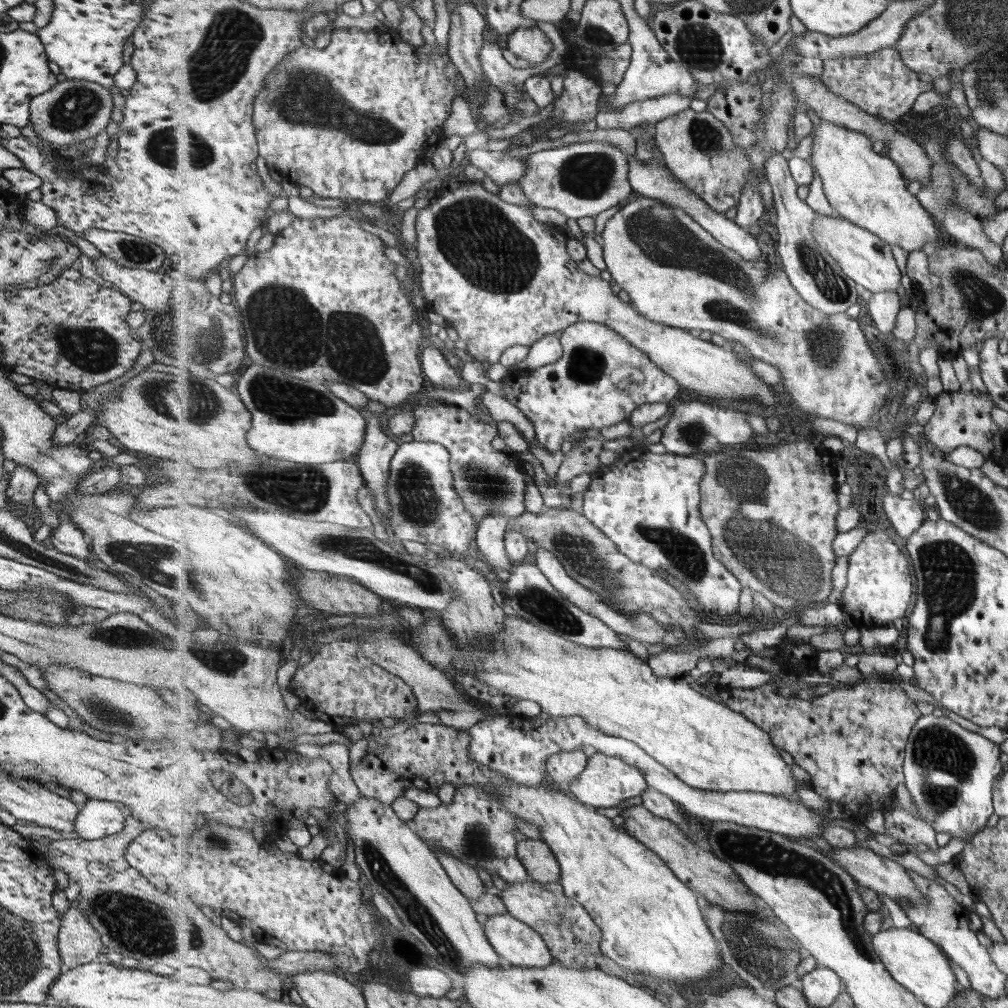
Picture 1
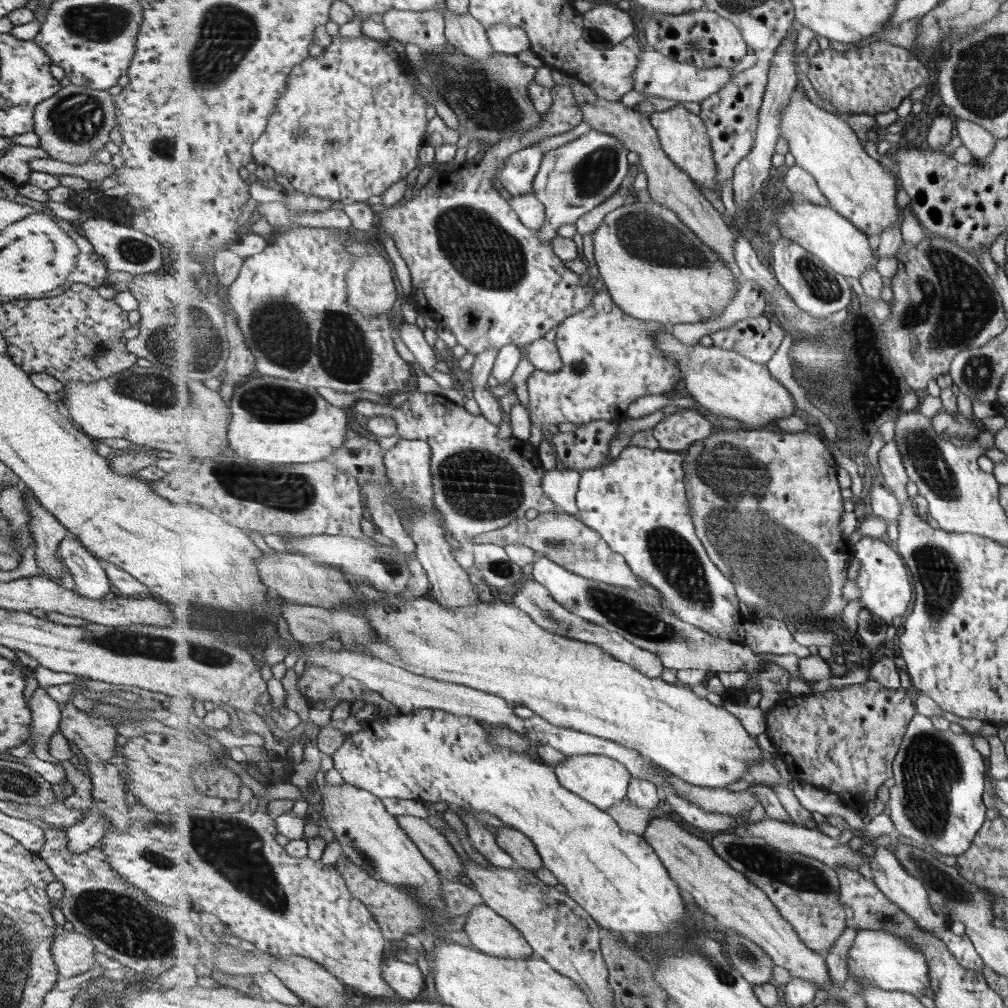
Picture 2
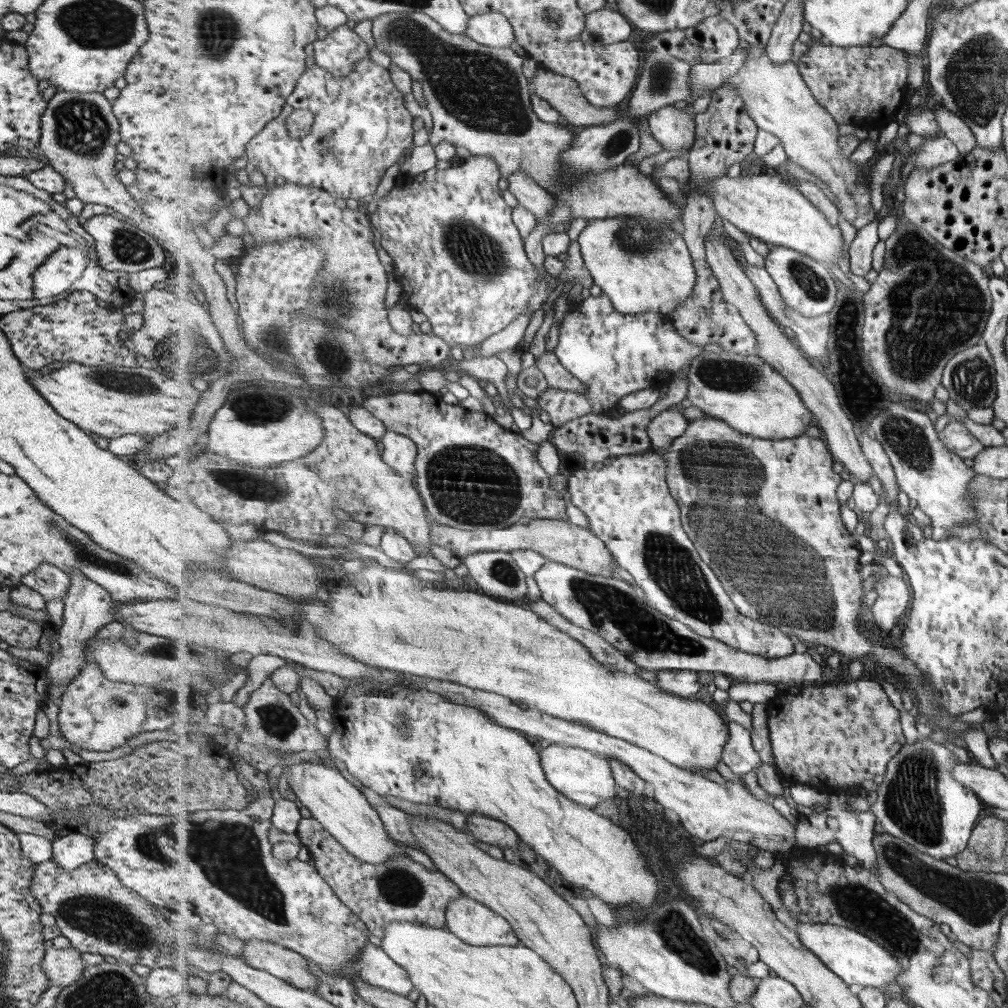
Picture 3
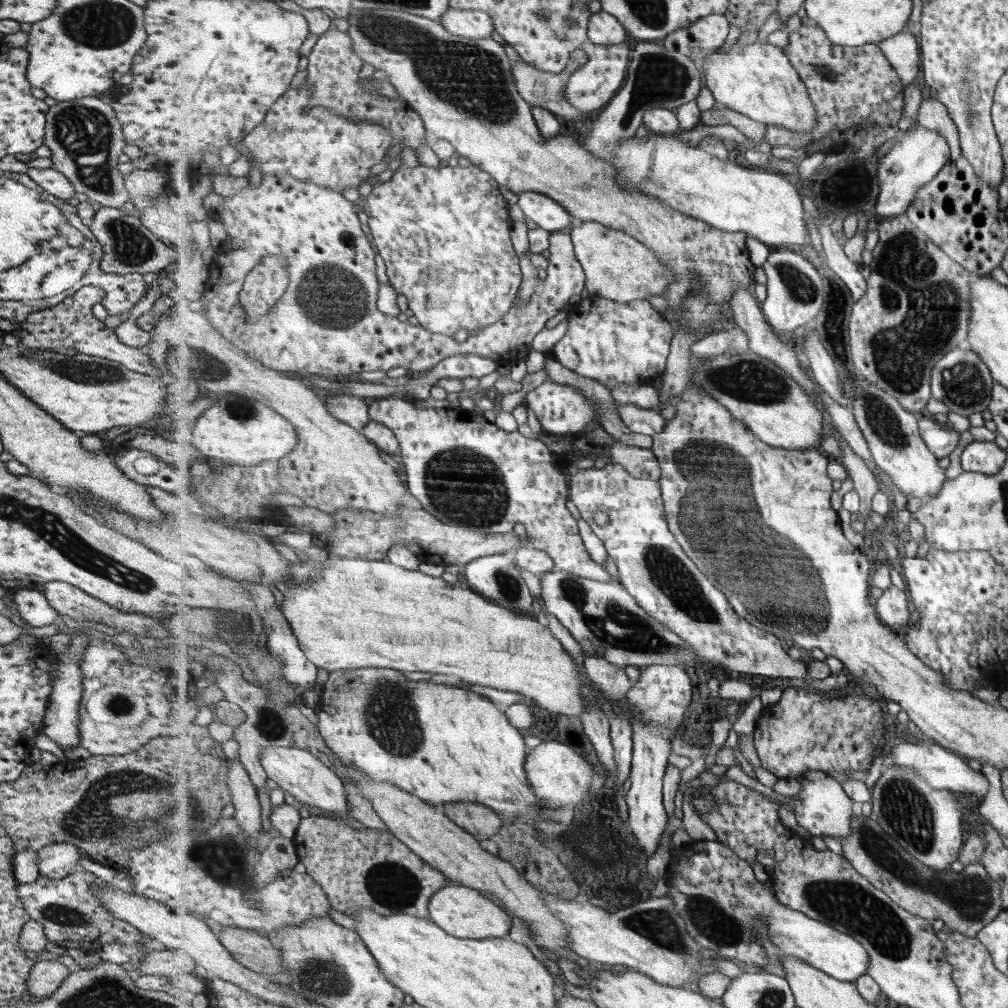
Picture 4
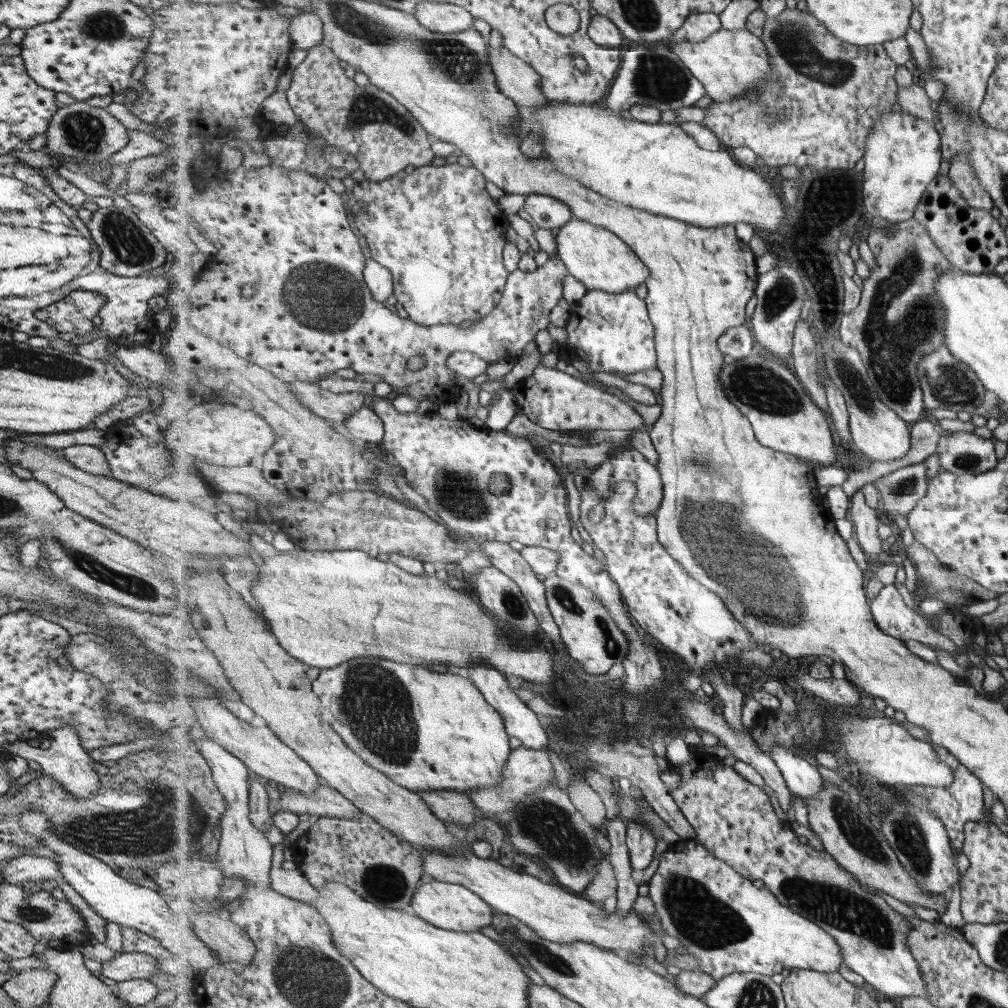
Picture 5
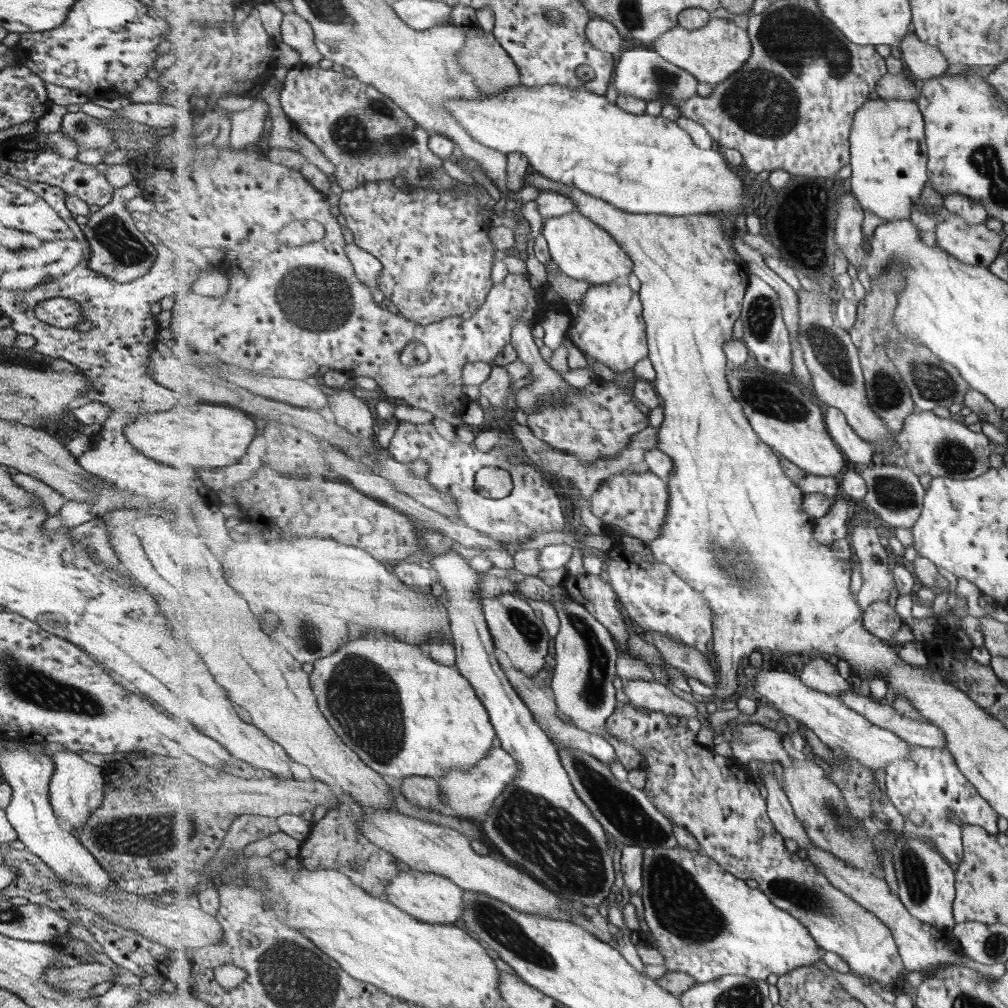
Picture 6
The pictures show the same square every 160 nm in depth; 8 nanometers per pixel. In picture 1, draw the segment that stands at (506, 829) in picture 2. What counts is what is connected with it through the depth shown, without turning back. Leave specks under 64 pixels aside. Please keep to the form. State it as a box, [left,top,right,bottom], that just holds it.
[518,839,562,883]

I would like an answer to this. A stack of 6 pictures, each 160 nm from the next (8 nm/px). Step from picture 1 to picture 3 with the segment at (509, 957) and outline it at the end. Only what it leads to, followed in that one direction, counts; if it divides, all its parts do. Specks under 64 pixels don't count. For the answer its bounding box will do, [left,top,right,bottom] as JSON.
[447,896,522,946]

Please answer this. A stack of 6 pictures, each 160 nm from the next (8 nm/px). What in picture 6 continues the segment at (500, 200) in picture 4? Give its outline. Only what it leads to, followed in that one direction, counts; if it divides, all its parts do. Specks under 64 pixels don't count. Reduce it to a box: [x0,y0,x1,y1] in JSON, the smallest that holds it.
[339,181,497,325]

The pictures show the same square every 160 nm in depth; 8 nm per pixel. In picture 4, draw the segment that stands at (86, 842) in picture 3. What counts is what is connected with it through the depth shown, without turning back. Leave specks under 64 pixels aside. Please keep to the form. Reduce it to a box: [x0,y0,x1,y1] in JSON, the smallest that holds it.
[36,842,81,879]

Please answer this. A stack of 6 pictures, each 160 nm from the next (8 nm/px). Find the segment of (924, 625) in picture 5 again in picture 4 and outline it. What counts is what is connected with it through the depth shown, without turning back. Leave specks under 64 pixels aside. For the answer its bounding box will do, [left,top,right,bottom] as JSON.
[875,585,911,635]

